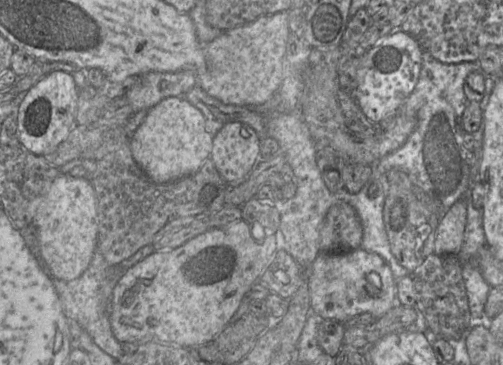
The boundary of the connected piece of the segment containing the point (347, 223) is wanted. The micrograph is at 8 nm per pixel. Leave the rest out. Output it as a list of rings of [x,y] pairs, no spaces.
[[[346,202],[333,205],[320,228],[320,250],[336,253],[361,247],[363,226],[356,210]]]

